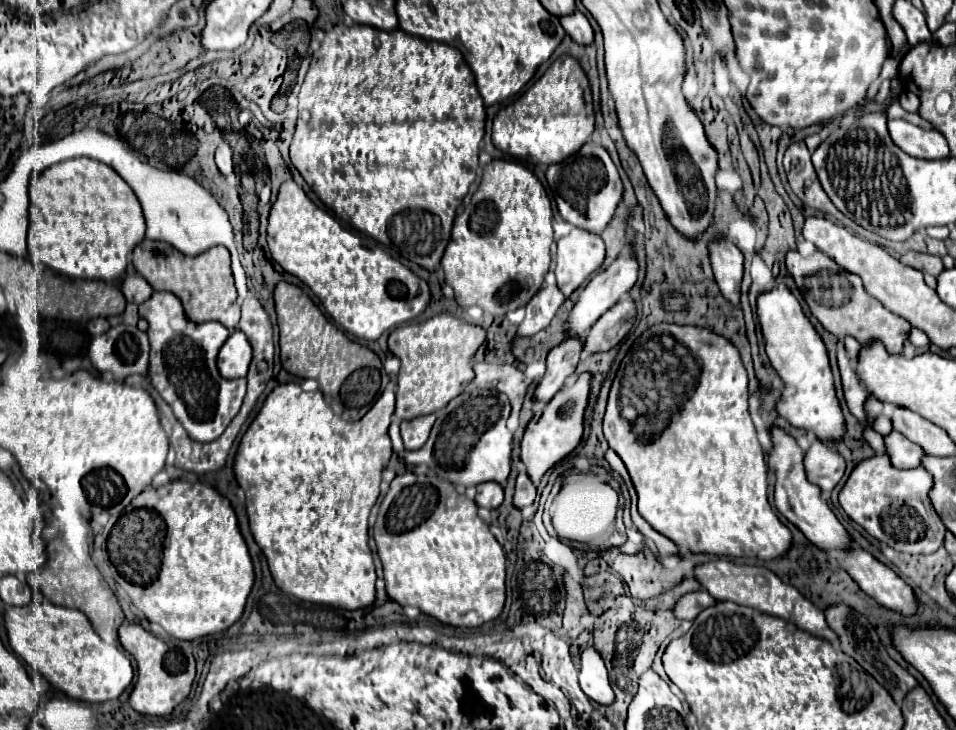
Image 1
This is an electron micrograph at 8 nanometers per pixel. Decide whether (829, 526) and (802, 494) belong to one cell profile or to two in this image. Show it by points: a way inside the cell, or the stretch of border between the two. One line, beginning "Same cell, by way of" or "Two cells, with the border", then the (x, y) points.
Same cell, by way of (813, 513)

